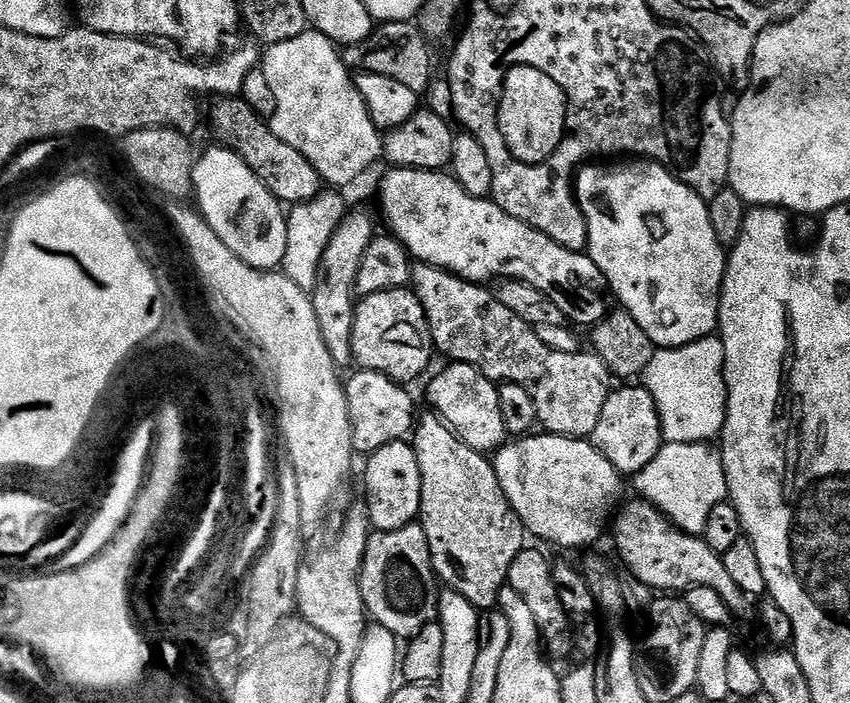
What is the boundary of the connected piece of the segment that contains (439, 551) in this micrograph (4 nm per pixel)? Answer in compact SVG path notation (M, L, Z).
M438 415L422 416L415 421L410 443L416 451L418 470L422 470L422 502L418 522L426 530L426 538L430 542L432 569L441 585L462 594L462 598L469 600L476 609L495 609L500 589L507 585L510 566L526 547L526 529L520 523L518 514L512 511L498 482L493 461L485 453L467 448Z

